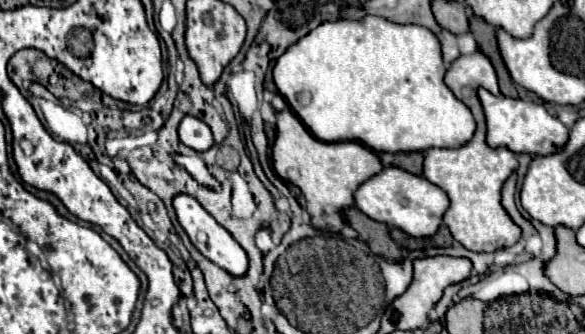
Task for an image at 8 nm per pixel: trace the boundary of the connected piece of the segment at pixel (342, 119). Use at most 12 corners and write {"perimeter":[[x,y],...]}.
{"perimeter":[[323,22],[273,66],[321,142],[459,148],[431,30]]}

